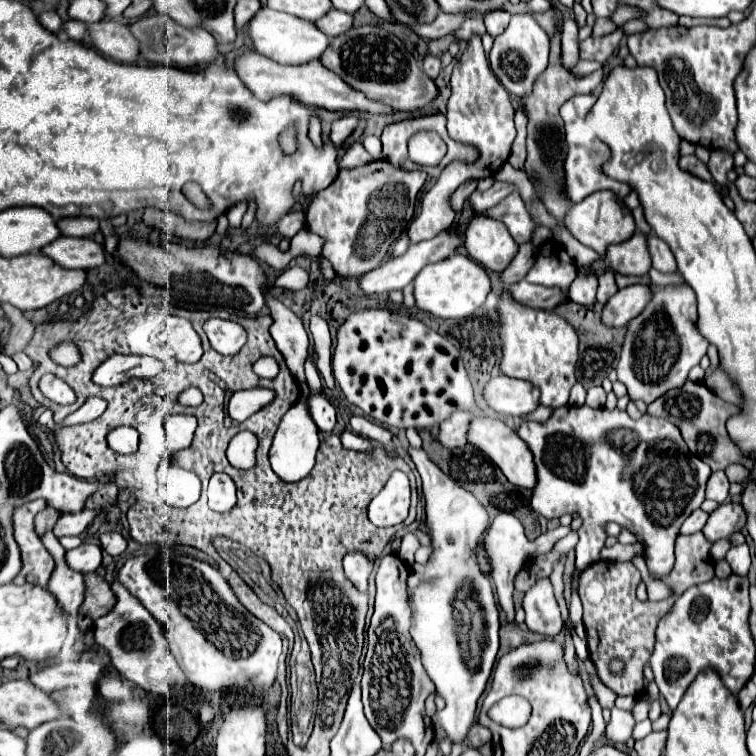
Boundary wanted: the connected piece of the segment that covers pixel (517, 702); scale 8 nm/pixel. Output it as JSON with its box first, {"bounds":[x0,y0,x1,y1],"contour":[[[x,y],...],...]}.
{"bounds":[487,695,531,727],"contour":[[[511,695],[501,699],[487,714],[491,720],[495,720],[505,727],[520,727],[529,720],[531,706],[527,700],[521,700]]]}

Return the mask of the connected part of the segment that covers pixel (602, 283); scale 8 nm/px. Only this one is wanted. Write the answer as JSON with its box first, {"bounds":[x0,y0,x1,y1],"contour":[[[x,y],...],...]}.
{"bounds":[597,272,617,304],"contour":[[[601,272],[599,274],[599,288],[597,288],[597,302],[605,304],[615,292],[617,292],[615,276],[611,272]]]}

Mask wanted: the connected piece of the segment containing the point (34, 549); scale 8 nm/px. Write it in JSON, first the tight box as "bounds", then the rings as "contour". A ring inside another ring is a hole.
{"bounds":[11,500,55,586],"contour":[[[43,500],[27,502],[19,508],[15,508],[15,512],[11,516],[15,542],[19,544],[21,560],[23,560],[21,574],[25,576],[25,580],[29,584],[35,584],[35,586],[47,586],[49,576],[55,568],[53,556],[47,552],[41,538],[33,530],[33,518],[41,508],[45,508]]]}

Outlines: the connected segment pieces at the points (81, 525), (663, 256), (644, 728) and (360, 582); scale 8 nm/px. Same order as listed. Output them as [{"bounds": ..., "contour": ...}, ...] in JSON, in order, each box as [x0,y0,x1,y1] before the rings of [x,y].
[{"bounds":[53,510,95,536],"contour":[[[83,510],[79,514],[62,513],[53,528],[53,533],[57,534],[57,536],[73,536],[73,534],[79,534],[94,519],[95,512],[93,510]]]},{"bounds":[647,234,677,272],"contour":[[[649,234],[647,236],[647,248],[649,248],[649,254],[651,254],[653,268],[657,268],[659,272],[675,272],[677,270],[675,256],[671,254],[671,248],[663,240]]]},{"bounds":[632,719,652,741],"contour":[[[649,719],[637,722],[632,732],[632,738],[637,741],[645,738],[652,732],[652,723]]]},{"bounds":[343,552,373,592],"contour":[[[349,552],[343,558],[343,572],[359,592],[367,592],[367,578],[371,570],[373,562],[369,562],[361,552]]]}]

